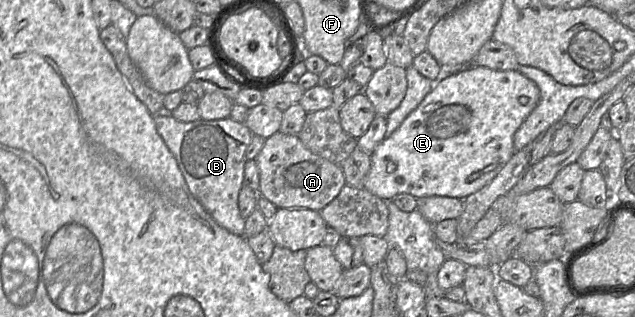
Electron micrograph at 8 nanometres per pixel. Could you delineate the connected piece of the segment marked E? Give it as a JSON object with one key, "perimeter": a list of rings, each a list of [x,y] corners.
{"perimeter":[[[470,66],[443,74],[418,107],[373,150],[363,188],[382,200],[392,200],[402,193],[415,198],[444,196],[464,200],[487,185],[510,160],[515,152],[514,134],[539,100],[536,83],[517,70]]]}

